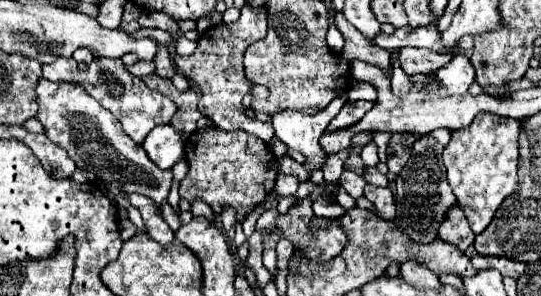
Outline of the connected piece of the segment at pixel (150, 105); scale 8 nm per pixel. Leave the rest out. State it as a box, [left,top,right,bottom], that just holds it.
[92,59,178,145]

